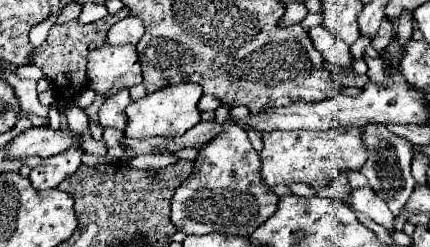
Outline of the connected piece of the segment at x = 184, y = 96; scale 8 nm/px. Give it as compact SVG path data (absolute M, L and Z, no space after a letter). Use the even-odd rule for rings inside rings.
M180 83L174 87L166 87L162 91L150 93L140 101L134 101L128 105L126 109L128 125L124 129L124 135L140 141L152 139L152 137L166 137L166 139L182 137L192 125L200 121L200 111L198 111L200 97L202 97L202 89L200 85L194 85L194 83Z

